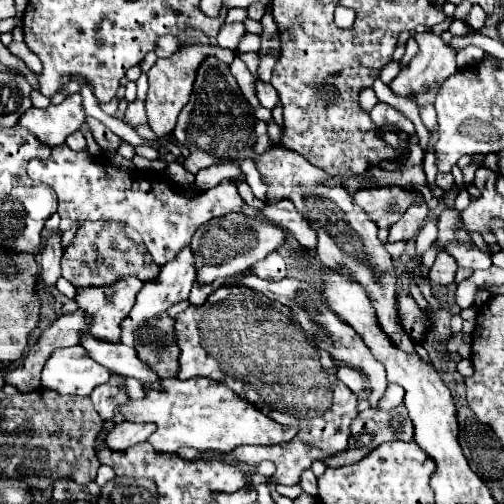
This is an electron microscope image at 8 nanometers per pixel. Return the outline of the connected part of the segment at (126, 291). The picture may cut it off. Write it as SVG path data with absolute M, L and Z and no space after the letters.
M123 277L109 287L77 289L75 301L79 309L91 317L89 333L105 341L119 341L119 325L133 309L135 297L143 285L145 283L141 283L137 277Z

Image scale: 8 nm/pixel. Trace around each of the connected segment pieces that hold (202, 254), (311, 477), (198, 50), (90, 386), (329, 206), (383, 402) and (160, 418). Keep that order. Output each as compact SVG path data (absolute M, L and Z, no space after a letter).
M231 213L219 219L211 219L203 223L193 239L191 239L191 249L195 257L195 281L199 285L213 283L217 279L225 279L231 275L237 275L245 269L249 269L255 261L263 259L271 251L275 251L281 243L285 241L283 229L265 223L259 217L249 217L243 213Z
M307 469L307 473L301 477L299 485L303 487L305 493L309 493L309 495L317 495L317 477L315 477L315 473L313 473L311 469Z
M194 44L182 46L177 55L169 57L169 59L157 59L155 65L149 69L147 77L149 77L149 91L147 91L147 99L145 99L145 111L147 111L147 123L151 127L151 131L157 137L167 137L177 123L177 117L181 113L181 109L187 105L189 95L191 95L191 87L195 81L197 69L206 60L209 54L216 56L224 65L231 65L234 59L234 52L229 49L223 49L218 46L207 44Z
M75 345L57 349L47 359L41 373L41 387L59 395L89 395L97 385L107 383L109 375L81 345Z
M273 145L267 149L259 159L255 159L255 165L263 177L267 186L266 201L277 203L281 199L291 199L297 207L297 211L309 221L313 231L317 233L317 255L321 263L327 263L327 267L339 267L345 273L351 273L363 289L367 291L375 311L381 329L391 337L391 341L411 353L415 351L413 339L409 333L403 333L403 325L399 325L399 313L397 313L397 273L393 269L391 255L377 239L377 225L359 209L353 205L353 197L343 189L327 189L321 183L329 179L319 167L311 165L303 155L283 147Z
M389 385L385 395L379 399L377 409L395 409L403 403L403 389L399 385Z
M193 377L187 381L161 379L161 389L147 389L143 399L131 399L119 407L125 421L155 423L157 435L151 435L149 443L159 453L177 453L181 447L193 447L197 451L229 453L237 445L277 445L291 441L295 429L283 427L257 411L247 399L239 397L221 383L205 377Z

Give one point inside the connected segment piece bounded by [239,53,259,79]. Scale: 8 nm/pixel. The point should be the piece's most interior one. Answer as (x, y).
(251, 60)

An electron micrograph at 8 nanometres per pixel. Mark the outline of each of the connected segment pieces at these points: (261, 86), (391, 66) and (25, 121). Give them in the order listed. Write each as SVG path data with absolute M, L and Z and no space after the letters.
M257 81L255 83L255 91L257 91L257 97L259 97L259 103L267 109L273 109L277 103L279 103L279 97L277 97L277 91L271 83L263 83L263 81Z
M391 61L386 64L380 71L379 78L389 85L389 83L399 74L401 71L401 65L399 62Z
M69 95L61 105L49 105L47 109L27 109L19 117L19 127L35 133L39 141L47 147L57 147L85 121L85 111L81 107L81 95Z

